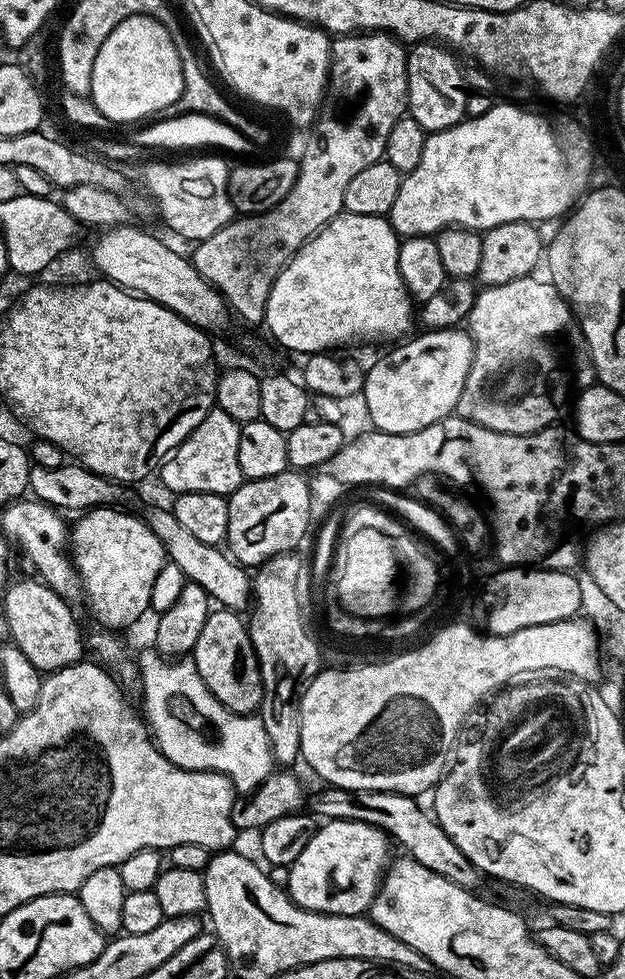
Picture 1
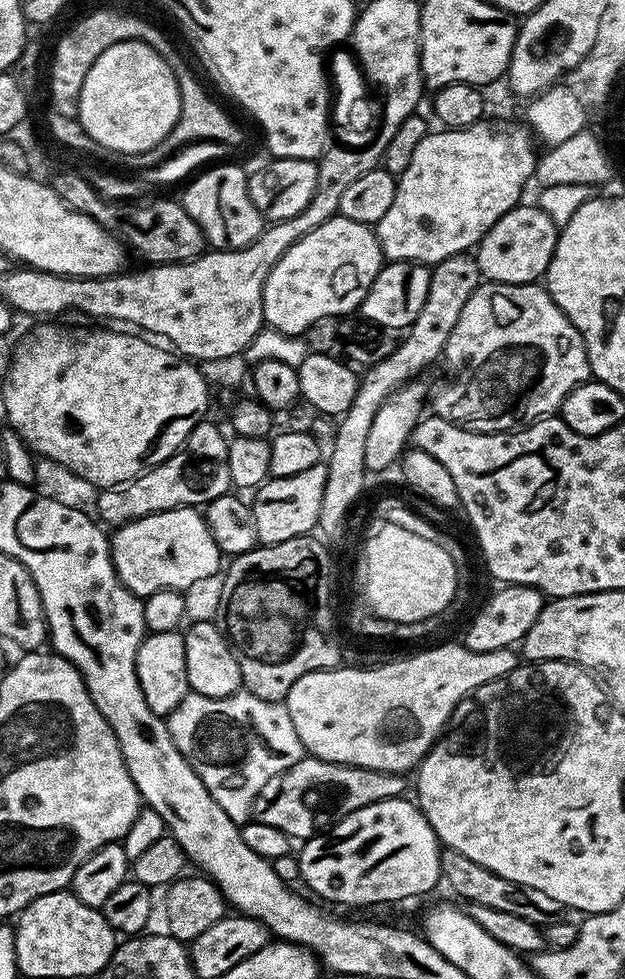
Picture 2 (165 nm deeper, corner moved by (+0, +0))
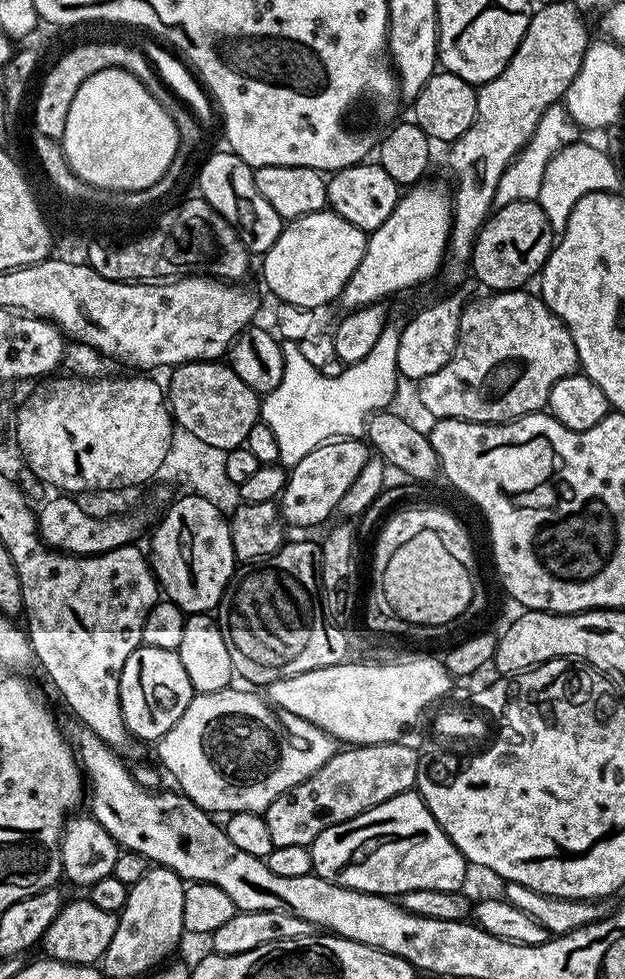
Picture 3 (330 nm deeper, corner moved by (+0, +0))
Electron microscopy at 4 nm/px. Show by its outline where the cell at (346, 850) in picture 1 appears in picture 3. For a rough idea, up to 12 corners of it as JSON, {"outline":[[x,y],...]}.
{"outline":[[415,790],[310,845],[326,882],[458,892],[470,865]]}

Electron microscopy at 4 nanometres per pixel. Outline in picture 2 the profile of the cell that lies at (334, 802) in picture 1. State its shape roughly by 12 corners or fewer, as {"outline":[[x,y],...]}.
{"outline":[[441,851],[440,874],[468,904],[538,926],[561,919],[543,890]]}

